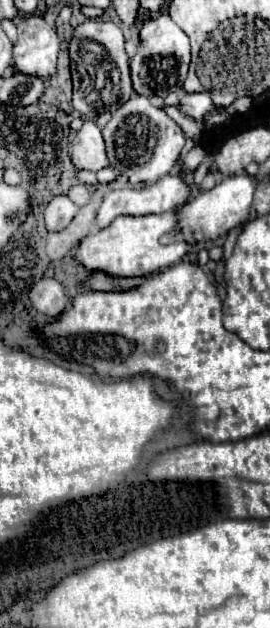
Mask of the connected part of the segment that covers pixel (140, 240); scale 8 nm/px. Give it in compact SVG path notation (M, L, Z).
M167 211L163 215L143 215L143 217L117 217L109 227L89 235L81 241L77 251L77 261L89 271L105 271L115 277L145 277L157 273L165 267L175 265L185 255L195 251L195 243L175 241L161 245L161 237L175 231L179 223L179 211Z

